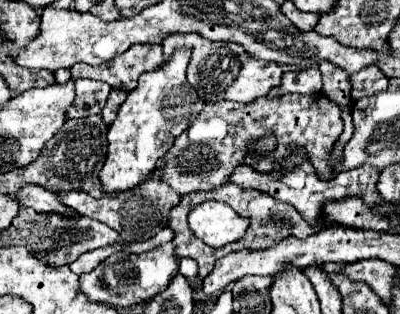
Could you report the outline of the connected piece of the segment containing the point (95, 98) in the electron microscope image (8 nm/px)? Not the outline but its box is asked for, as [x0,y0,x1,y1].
[68,80,110,118]

